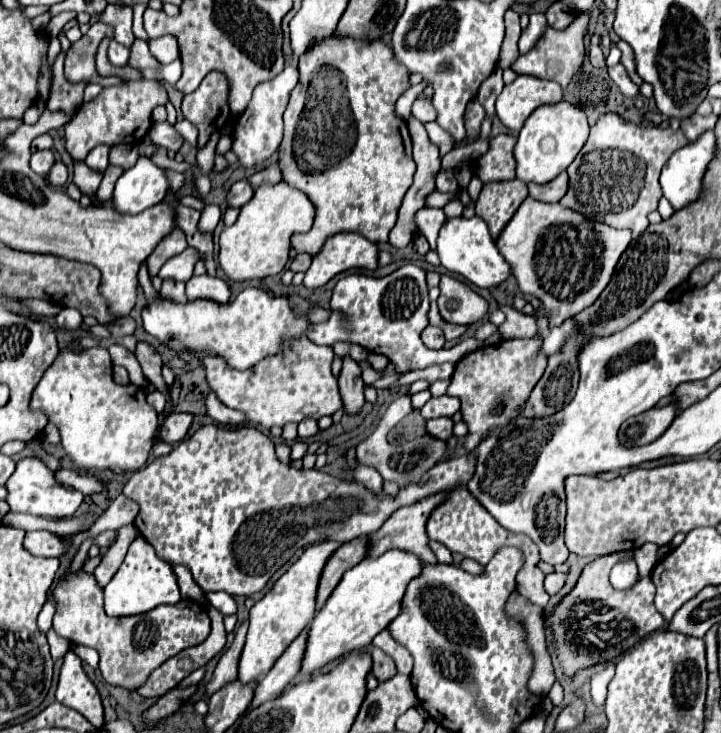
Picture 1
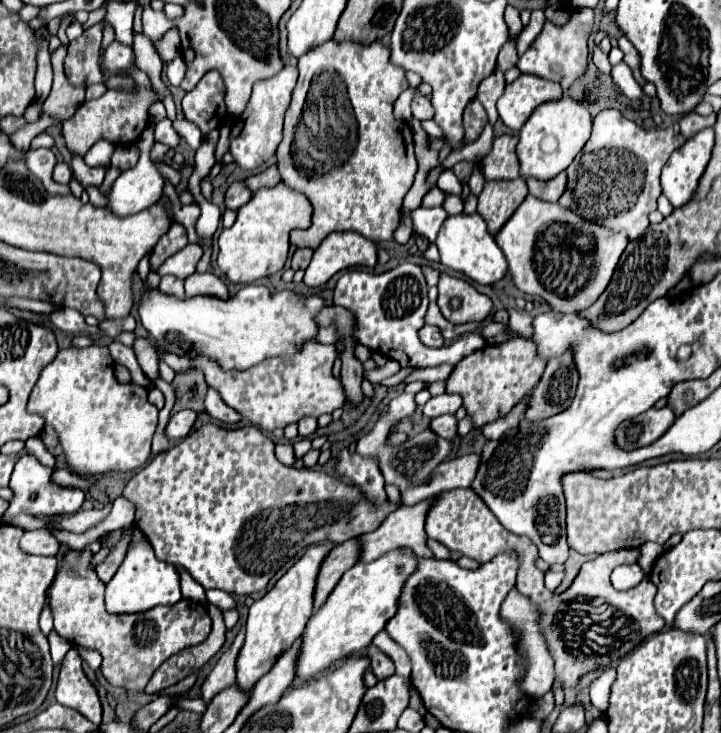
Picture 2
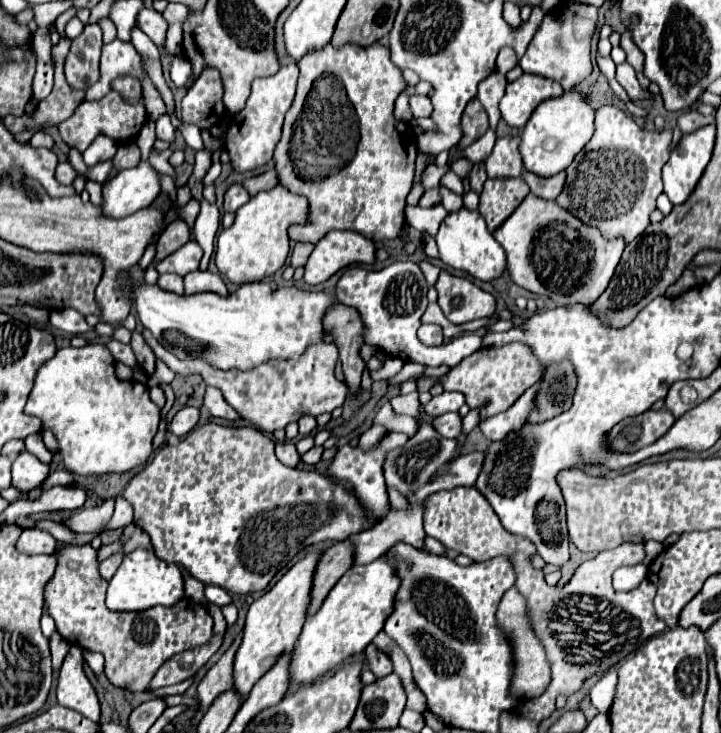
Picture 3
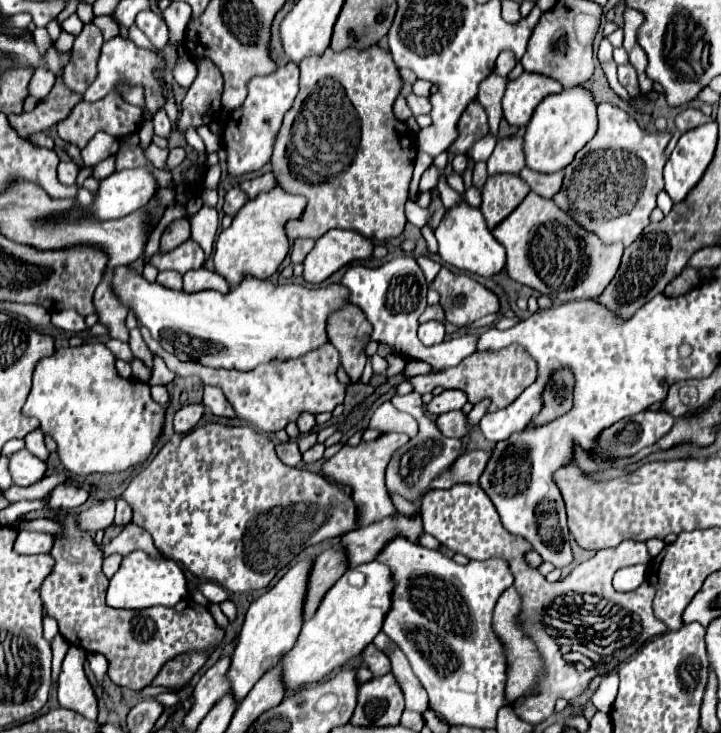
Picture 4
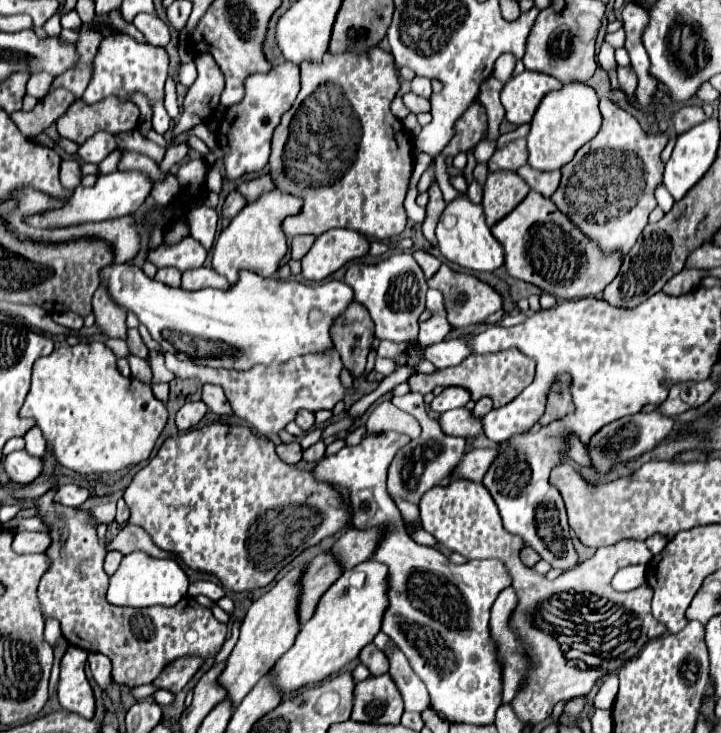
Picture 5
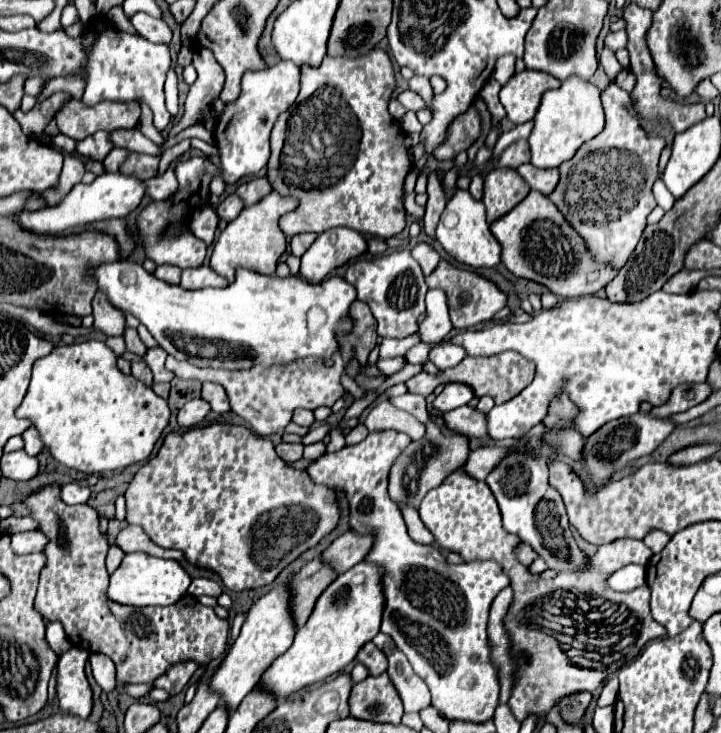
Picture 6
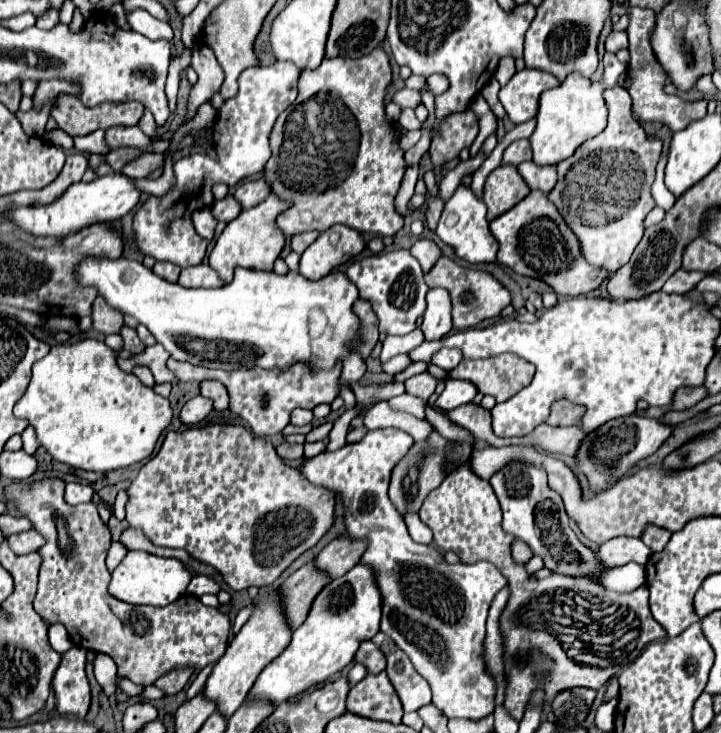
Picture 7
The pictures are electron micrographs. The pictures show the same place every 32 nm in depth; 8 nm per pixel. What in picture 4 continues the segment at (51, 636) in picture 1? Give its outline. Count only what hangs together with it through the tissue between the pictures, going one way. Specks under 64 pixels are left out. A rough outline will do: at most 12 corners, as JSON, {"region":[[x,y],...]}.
{"region":[[57,634],[51,642],[52,686],[58,681],[62,661],[70,647]]}

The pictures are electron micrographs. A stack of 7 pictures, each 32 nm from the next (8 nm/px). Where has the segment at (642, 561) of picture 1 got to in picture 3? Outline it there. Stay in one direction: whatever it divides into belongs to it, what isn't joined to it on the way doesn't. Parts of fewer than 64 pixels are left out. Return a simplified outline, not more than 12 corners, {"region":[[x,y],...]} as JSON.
{"region":[[660,542],[644,544],[646,556],[644,566],[650,566],[650,562],[664,550]]}

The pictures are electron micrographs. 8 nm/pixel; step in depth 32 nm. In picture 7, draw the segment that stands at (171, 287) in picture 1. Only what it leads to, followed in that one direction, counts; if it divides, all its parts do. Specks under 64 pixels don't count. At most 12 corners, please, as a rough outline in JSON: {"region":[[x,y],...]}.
{"region":[[156,262],[154,272],[168,282],[178,282],[180,268]]}

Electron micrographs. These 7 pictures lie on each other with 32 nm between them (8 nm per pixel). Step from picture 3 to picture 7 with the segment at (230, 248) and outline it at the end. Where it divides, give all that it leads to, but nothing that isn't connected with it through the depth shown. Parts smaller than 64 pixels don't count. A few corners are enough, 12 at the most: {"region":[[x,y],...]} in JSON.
{"region":[[270,194],[242,210],[208,258],[224,282],[236,266],[274,268],[284,234],[276,216],[292,206]]}

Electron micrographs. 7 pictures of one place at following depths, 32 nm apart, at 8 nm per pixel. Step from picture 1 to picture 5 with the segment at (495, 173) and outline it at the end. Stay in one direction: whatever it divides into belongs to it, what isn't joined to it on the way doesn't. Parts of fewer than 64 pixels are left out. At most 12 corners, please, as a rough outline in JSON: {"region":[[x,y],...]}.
{"region":[[516,138],[490,160],[490,172],[516,172],[528,160],[526,140]]}

